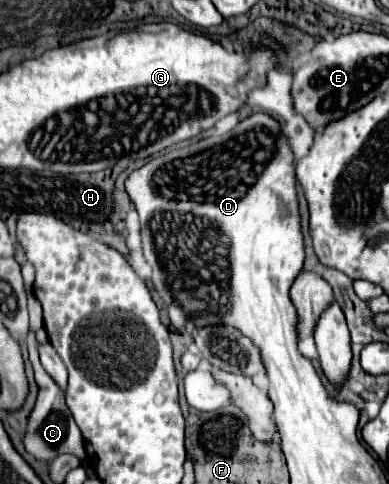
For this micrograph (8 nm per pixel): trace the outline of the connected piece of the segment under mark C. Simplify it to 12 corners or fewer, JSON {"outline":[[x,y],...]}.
{"outline":[[27,337],[39,395],[23,447],[37,461],[69,453],[85,461],[81,431],[65,393]]}

